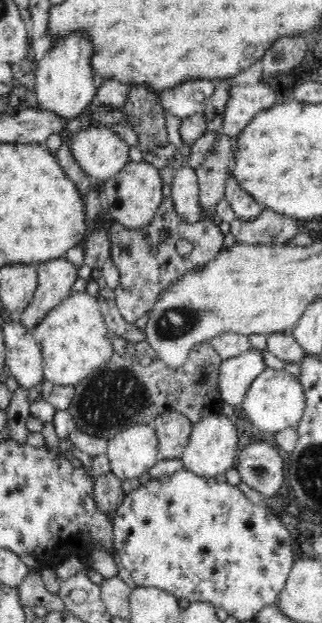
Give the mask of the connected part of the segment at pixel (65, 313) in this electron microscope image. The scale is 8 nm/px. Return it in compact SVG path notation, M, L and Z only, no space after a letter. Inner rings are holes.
M71 292L67 298L64 298L54 309L51 309L43 317L43 320L30 331L39 343L42 352L44 379L59 386L76 385L91 371L109 362L114 351L111 335L105 324L103 313L99 308L99 301L97 297L93 297L87 292Z

